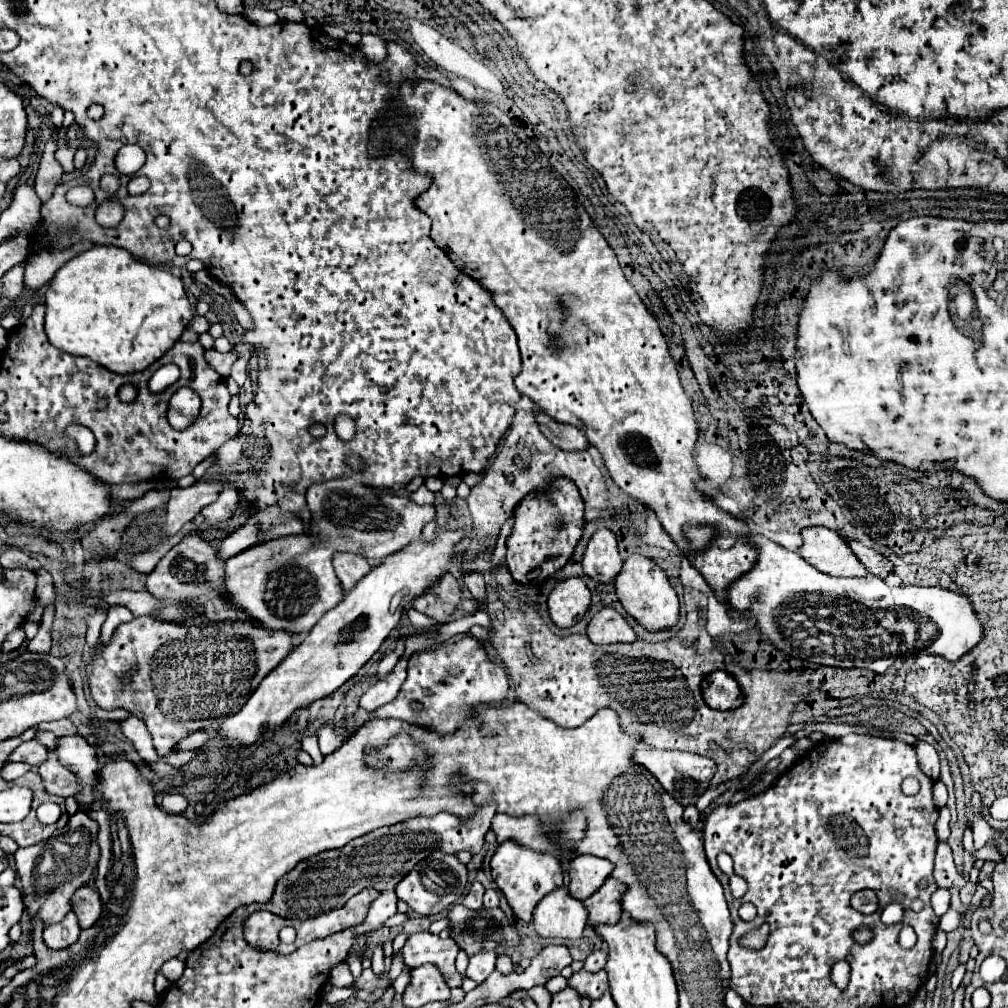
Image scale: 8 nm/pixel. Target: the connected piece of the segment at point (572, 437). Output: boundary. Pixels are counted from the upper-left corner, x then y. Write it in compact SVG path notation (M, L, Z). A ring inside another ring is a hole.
M536 413L536 423L540 425L540 431L560 449L564 451L584 451L588 449L588 441L584 433L572 425L562 425L554 421L546 413Z

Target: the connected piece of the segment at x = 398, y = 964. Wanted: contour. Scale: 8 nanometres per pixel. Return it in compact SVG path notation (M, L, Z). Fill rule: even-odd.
M401 951L395 953L394 957L395 958L392 961L392 966L391 966L391 969L389 971L389 975L387 978L389 985L391 985L393 981L395 981L399 977L404 966Z

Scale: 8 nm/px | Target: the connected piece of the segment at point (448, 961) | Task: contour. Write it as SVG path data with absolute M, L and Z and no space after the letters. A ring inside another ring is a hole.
M428 931L413 933L405 942L402 951L404 951L404 963L408 967L414 969L418 965L432 963L440 969L440 973L444 975L450 989L462 985L464 975L460 975L454 967L458 947L456 947L456 941L452 937L442 941L439 935Z

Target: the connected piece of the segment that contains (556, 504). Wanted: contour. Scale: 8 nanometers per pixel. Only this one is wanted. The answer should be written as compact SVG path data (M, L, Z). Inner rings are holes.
M556 479L548 493L526 497L516 507L514 515L514 529L506 539L506 567L516 583L540 585L574 555L574 547L578 545L584 527L584 503L572 481Z

